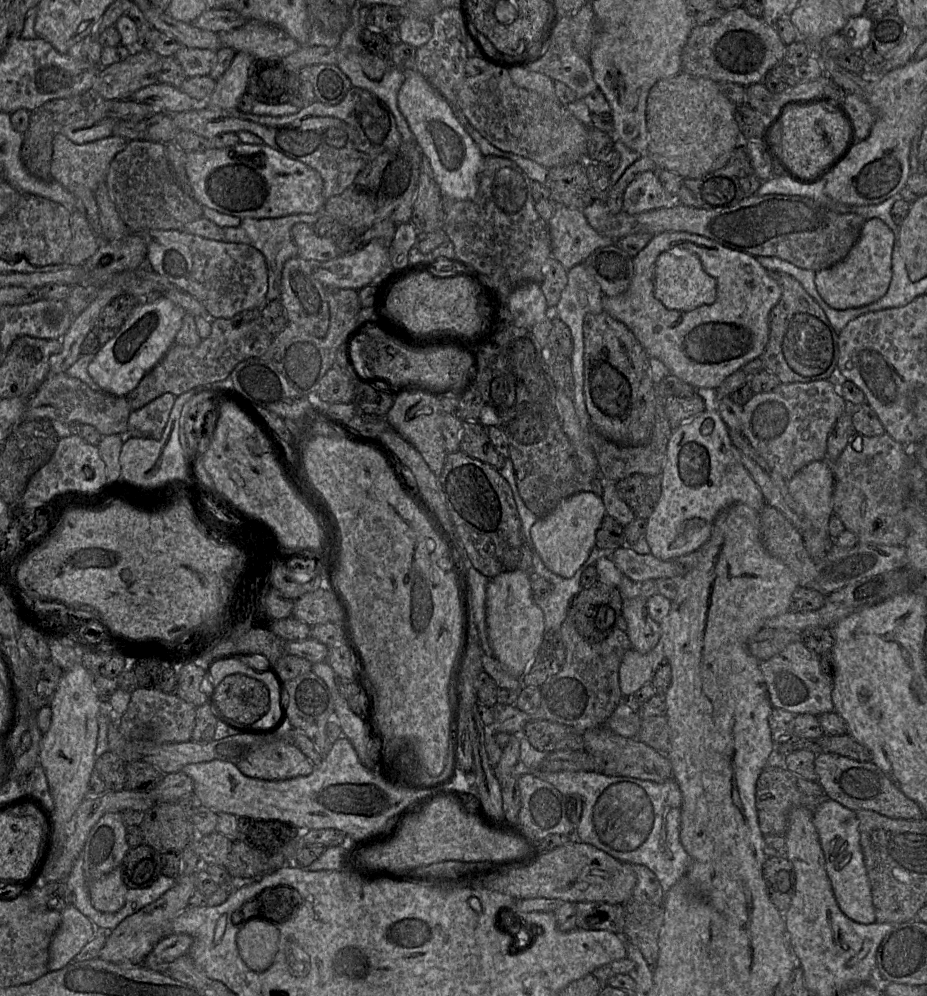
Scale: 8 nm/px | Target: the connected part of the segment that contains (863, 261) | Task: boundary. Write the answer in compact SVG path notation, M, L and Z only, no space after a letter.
M879 218L867 219L848 254L834 265L815 271L815 285L822 299L833 309L862 307L882 298L892 278L893 231Z

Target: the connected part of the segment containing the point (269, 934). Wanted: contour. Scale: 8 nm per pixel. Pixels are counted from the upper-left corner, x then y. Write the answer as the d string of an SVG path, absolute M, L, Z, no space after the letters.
M260 919L246 922L236 936L239 955L254 972L267 970L277 952L279 931L276 925Z

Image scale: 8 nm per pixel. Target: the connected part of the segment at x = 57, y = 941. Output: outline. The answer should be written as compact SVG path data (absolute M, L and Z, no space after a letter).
M74 905L61 911L61 924L49 947L48 970L58 971L69 965L82 948L97 934L93 922Z

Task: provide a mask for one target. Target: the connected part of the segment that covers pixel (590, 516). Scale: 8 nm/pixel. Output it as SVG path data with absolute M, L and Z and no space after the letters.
M582 492L564 499L549 515L539 518L530 535L546 568L563 578L572 578L596 547L596 532L605 515L602 497Z

